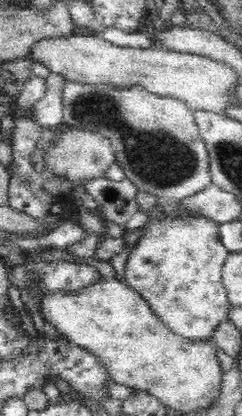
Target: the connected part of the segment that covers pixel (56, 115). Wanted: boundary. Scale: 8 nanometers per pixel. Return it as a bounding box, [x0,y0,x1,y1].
[34,73,67,128]

